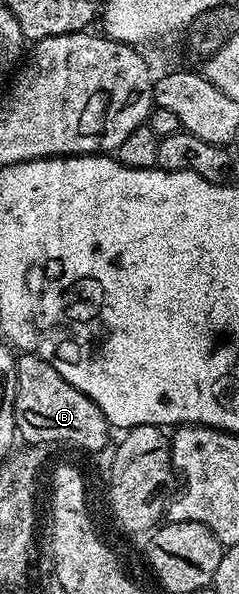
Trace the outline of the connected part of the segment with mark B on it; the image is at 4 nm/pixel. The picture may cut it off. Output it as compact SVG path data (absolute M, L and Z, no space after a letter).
M21 354L16 360L16 429L25 444L69 443L84 451L100 451L108 443L110 424L102 409L74 389L54 365L37 355Z

